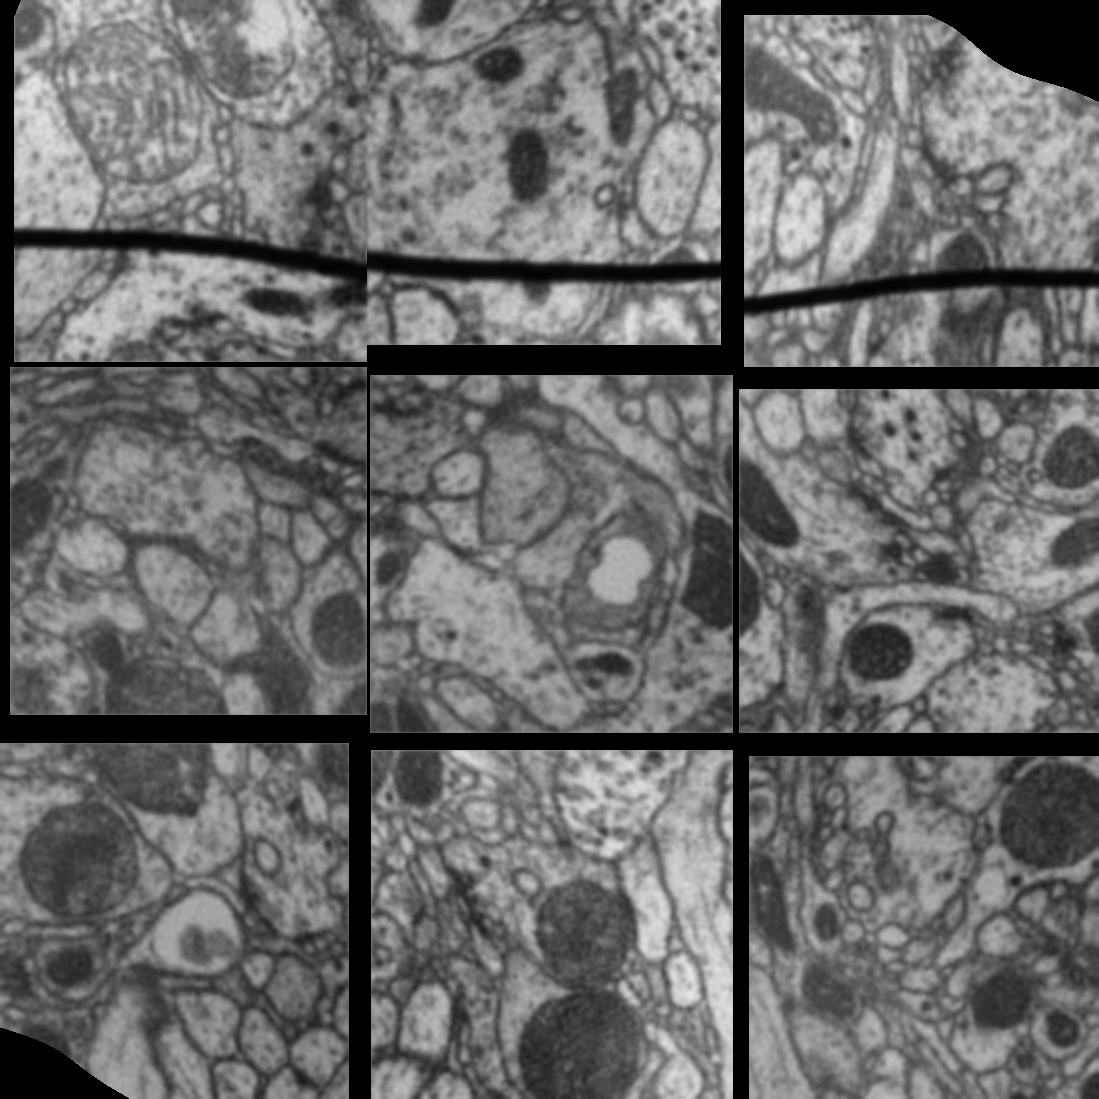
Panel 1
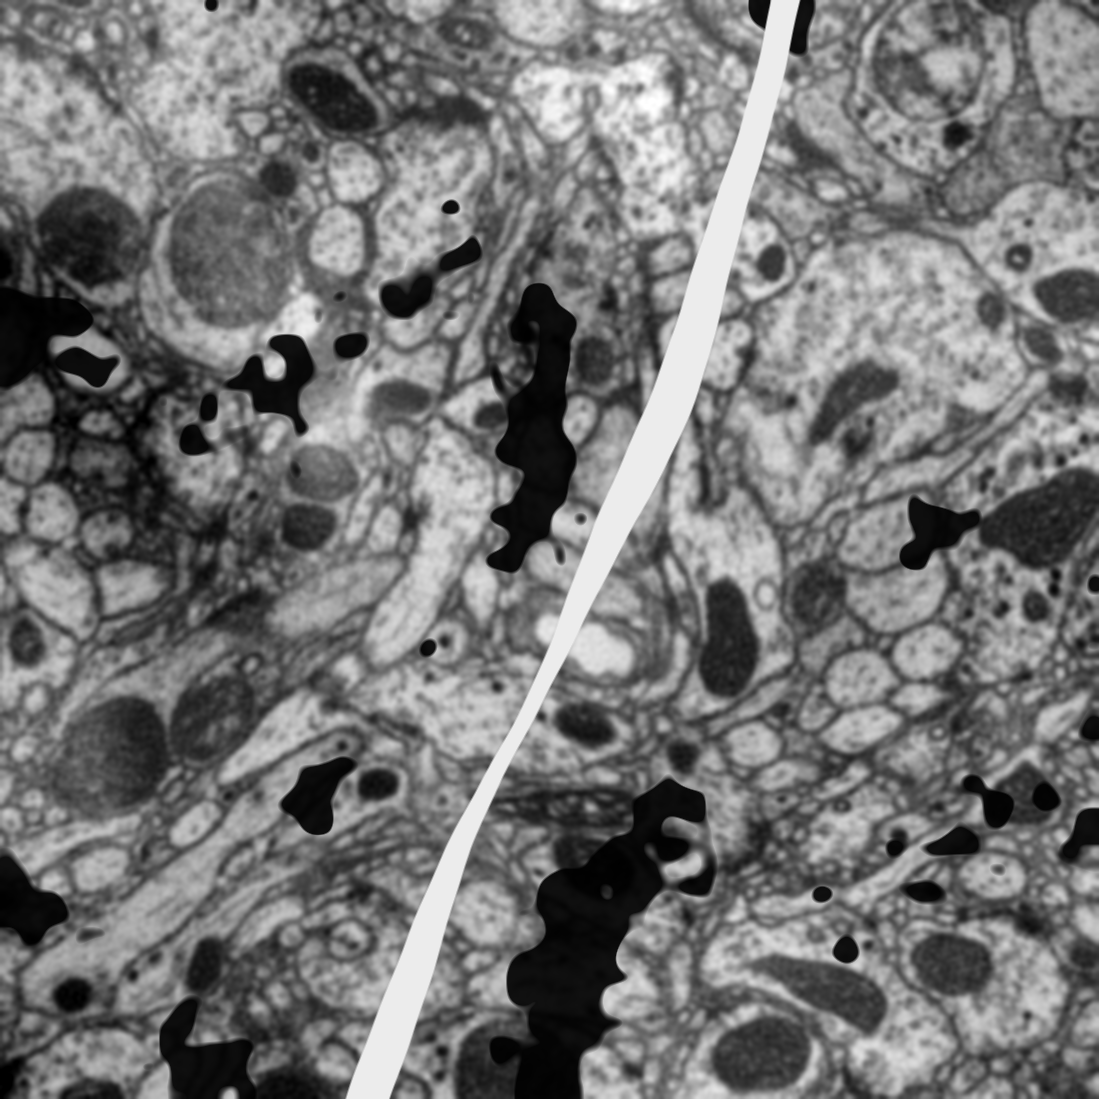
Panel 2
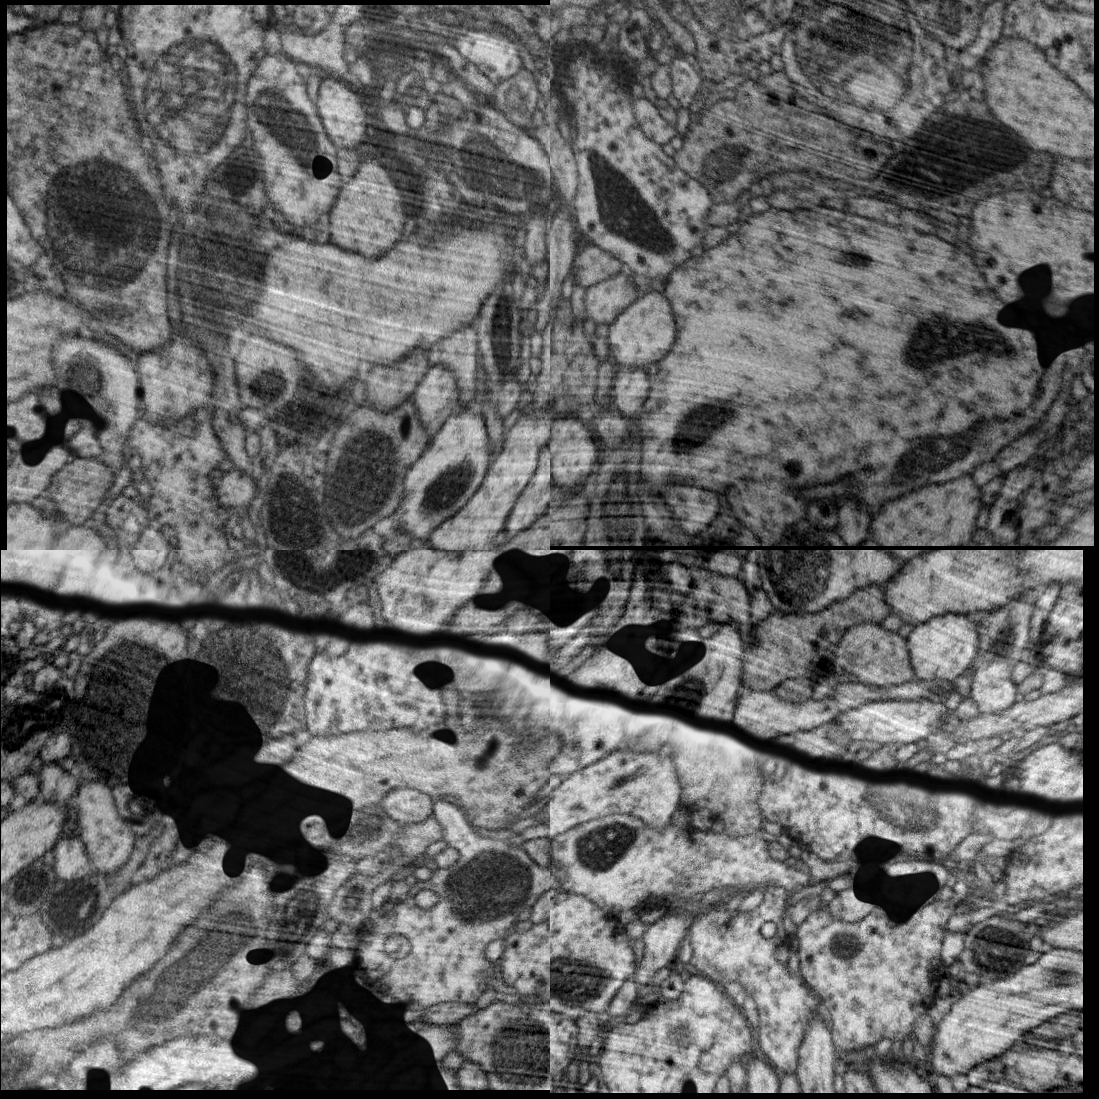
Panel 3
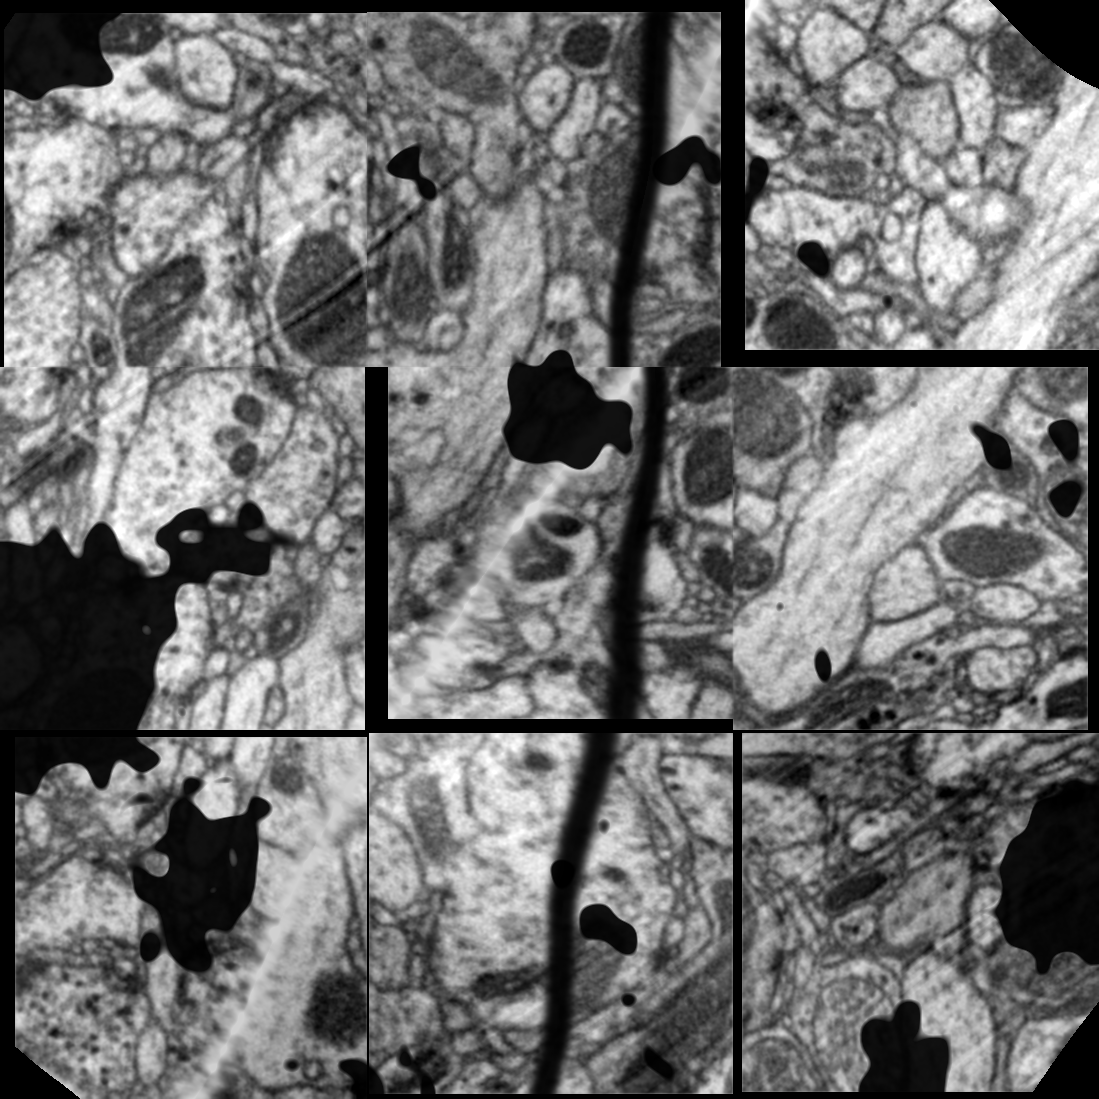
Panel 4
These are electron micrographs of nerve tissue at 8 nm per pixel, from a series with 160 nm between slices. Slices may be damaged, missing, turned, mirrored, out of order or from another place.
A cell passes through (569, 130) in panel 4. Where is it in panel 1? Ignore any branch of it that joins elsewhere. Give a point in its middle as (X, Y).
(654, 913)

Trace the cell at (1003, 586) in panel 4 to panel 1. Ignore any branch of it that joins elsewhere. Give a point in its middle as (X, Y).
(96, 547)

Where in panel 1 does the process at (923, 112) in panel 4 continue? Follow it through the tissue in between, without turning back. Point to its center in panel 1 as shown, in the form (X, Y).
(294, 991)

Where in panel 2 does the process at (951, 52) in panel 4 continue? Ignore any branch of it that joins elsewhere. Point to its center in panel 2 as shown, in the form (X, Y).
(52, 512)

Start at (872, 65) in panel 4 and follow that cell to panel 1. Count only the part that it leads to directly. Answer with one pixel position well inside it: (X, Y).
(377, 1023)

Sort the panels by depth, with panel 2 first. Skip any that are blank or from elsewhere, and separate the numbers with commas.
2, 1, 3, 4

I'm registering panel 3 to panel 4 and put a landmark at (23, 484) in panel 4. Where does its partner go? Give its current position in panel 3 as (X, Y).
(767, 962)

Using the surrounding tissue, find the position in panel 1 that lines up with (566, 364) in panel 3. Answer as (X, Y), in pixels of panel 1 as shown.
(406, 455)

